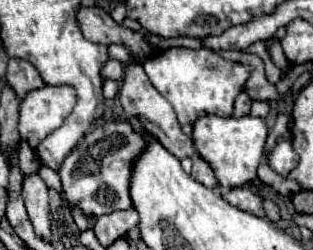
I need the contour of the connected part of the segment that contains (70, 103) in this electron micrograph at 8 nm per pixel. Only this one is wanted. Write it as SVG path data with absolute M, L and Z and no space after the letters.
M71 85L35 89L21 101L19 133L31 149L35 149L49 133L59 129L77 103L77 93Z

